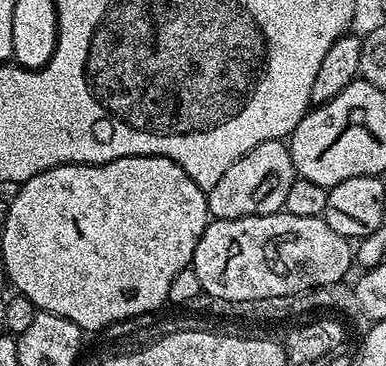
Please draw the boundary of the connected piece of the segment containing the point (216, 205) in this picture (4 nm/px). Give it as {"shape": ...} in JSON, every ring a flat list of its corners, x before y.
{"shape":[[281,139,264,141,240,157,212,185,206,207,214,219,243,219,253,215,277,215,284,208,284,197,296,178,289,146]]}

